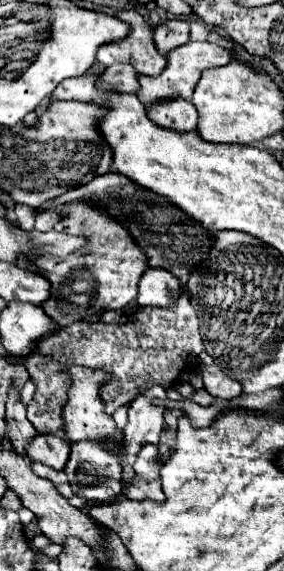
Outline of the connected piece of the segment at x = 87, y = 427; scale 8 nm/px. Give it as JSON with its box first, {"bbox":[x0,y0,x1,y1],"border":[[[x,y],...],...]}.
{"bbox":[63,365,122,443],"border":[[[73,365],[69,367],[69,373],[73,377],[73,385],[69,391],[69,401],[63,409],[63,421],[65,421],[65,433],[69,437],[69,441],[101,441],[101,443],[113,443],[115,439],[119,439],[122,431],[105,411],[99,399],[99,387],[109,379],[107,373],[97,371],[97,369],[89,369],[89,367],[79,367]]]}

